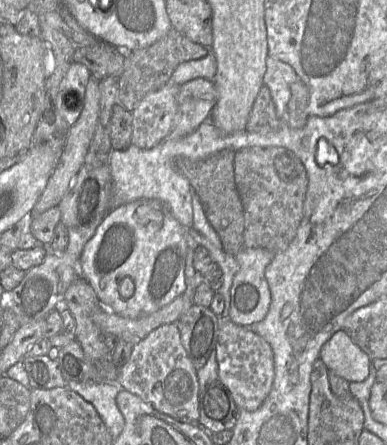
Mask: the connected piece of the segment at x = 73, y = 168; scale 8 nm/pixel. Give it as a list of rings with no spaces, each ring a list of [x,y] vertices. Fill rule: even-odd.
[[[93,75],[90,76],[86,85],[84,103],[80,116],[78,117],[76,122],[69,128],[67,139],[60,160],[56,168],[54,169],[52,175],[50,176],[44,191],[42,192],[36,204],[32,208],[30,217],[37,216],[54,206],[58,206],[61,200],[70,190],[80,168],[82,167],[86,155],[88,153],[91,140],[94,135],[99,115],[99,82],[99,79],[97,79]]]

